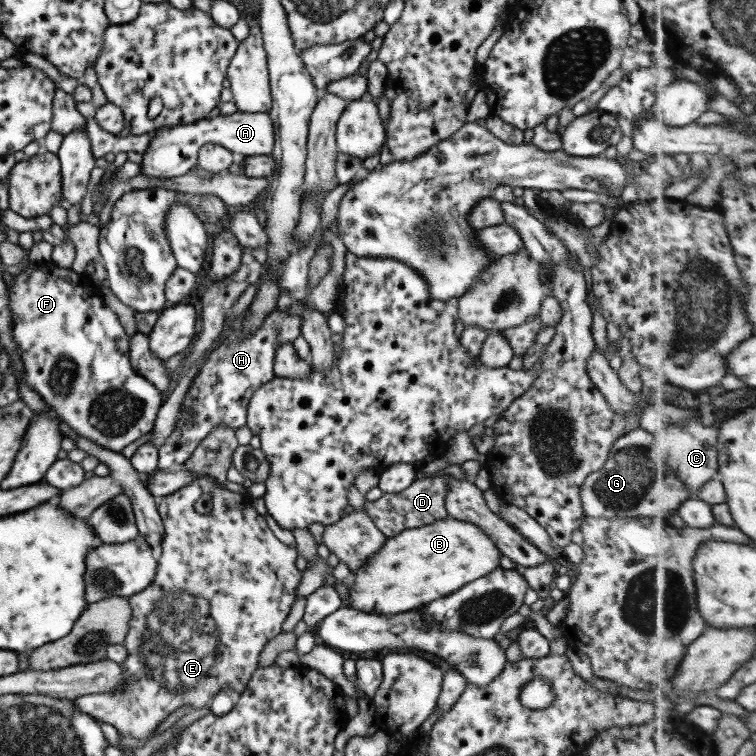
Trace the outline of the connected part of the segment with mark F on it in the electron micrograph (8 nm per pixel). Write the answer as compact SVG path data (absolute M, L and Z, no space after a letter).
M31 264L19 276L13 279L13 283L7 285L7 300L9 300L7 308L9 308L9 314L11 314L10 332L12 342L17 352L19 352L19 356L21 356L21 364L23 364L23 382L31 390L35 390L58 418L75 430L75 434L93 440L93 442L107 448L107 450L121 453L121 450L127 444L131 444L137 438L141 438L141 436L150 432L153 428L157 411L163 401L163 393L155 389L155 386L145 380L145 378L135 374L134 370L131 370L128 347L130 338L123 331L115 312L101 301L98 292L99 286L93 284L84 274L74 272L70 268L47 268L47 266L45 268L36 268Z

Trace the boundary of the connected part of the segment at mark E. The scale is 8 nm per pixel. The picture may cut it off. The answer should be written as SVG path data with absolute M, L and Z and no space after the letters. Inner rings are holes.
M208 475L199 476L198 480L183 486L171 492L171 494L163 495L156 500L156 509L158 510L161 523L163 523L163 538L161 538L161 554L157 558L157 568L155 576L151 584L140 590L137 594L132 594L127 597L129 605L131 605L131 618L129 618L129 630L125 634L123 646L127 649L127 658L121 662L121 672L124 682L111 693L101 693L99 695L83 695L72 699L73 707L81 714L85 714L95 720L111 723L122 736L131 736L138 740L147 741L152 737L153 732L158 730L161 722L171 713L175 712L183 706L192 706L197 709L205 705L214 695L220 692L221 687L226 685L227 689L233 689L235 693L240 694L253 671L257 668L259 662L259 653L265 648L268 640L280 633L281 623L289 614L290 606L295 600L294 592L299 579L301 579L301 572L297 569L295 560L297 559L297 552L295 546L288 546L281 543L271 530L267 527L264 517L259 515L251 506L250 497L244 493L240 488L228 487L221 488L218 482ZM207 492L211 497L211 510L208 514L199 514L193 509L195 500Z

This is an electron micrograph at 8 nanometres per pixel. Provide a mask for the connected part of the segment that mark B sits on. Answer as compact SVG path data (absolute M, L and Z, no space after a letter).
M446 515L443 520L437 520L433 524L404 528L393 537L386 538L379 550L365 559L365 565L353 571L346 581L347 602L343 606L365 614L381 614L387 618L391 614L417 610L428 602L454 593L467 582L474 581L490 573L495 567L499 567L499 555L501 552L497 550L495 542L491 542L491 538L483 534L479 526L467 520L463 521Z

